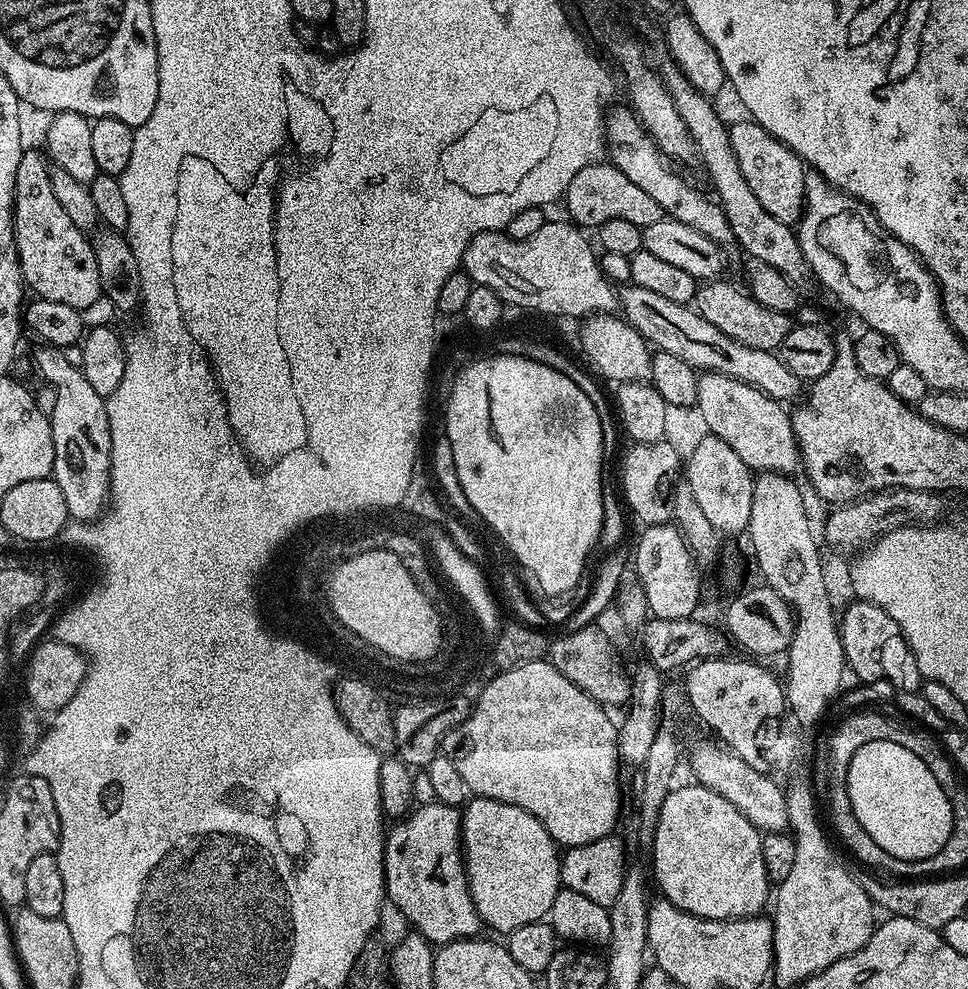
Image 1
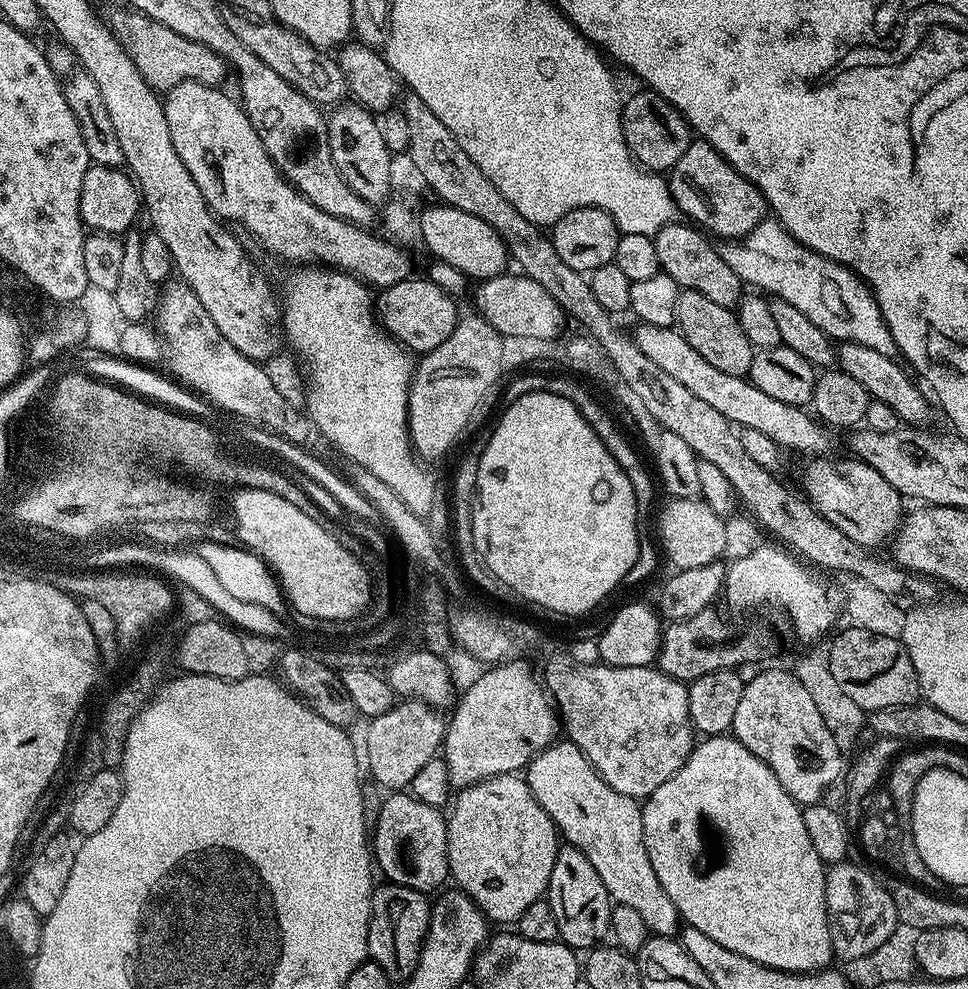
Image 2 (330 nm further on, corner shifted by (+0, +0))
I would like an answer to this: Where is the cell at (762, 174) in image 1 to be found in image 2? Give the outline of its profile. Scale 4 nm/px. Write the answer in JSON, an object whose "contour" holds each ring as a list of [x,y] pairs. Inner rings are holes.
{"contour":[[[699,138],[669,171],[668,189],[672,191],[677,209],[683,215],[685,212],[693,225],[713,237],[721,236],[719,239],[724,242],[750,234],[750,230],[762,223],[770,212],[763,194],[745,176],[738,174],[738,170],[734,170],[734,166],[730,166],[709,143]]]}

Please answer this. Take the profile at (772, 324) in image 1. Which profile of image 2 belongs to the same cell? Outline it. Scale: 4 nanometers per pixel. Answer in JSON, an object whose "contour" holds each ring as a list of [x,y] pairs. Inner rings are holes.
{"contour":[[[683,289],[678,294],[678,310],[676,311],[675,327],[706,358],[717,370],[725,374],[747,377],[750,362],[754,355],[754,347],[750,339],[743,333],[737,313],[726,306],[717,306],[710,302],[706,294],[698,294],[698,290]]]}

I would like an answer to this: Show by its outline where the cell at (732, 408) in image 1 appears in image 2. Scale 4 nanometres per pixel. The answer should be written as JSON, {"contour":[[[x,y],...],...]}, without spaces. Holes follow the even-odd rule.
{"contour":[[[812,458],[804,468],[803,495],[826,522],[838,526],[846,538],[858,542],[866,550],[876,550],[879,544],[887,545],[902,523],[900,503],[902,497],[878,470],[864,460],[832,460]]]}

